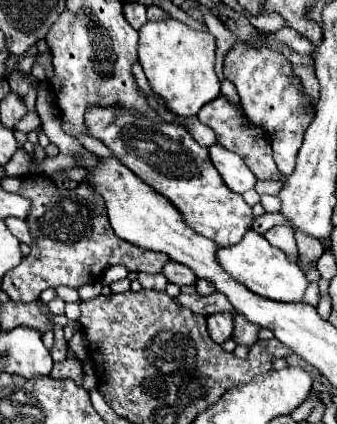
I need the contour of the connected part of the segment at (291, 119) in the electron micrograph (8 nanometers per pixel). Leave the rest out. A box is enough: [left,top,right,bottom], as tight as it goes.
[224,44,316,176]

